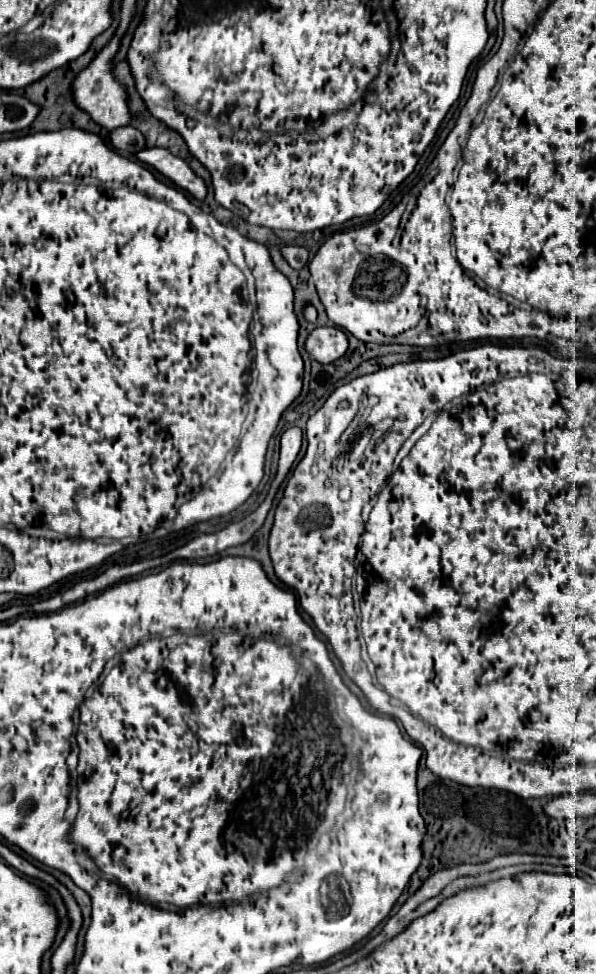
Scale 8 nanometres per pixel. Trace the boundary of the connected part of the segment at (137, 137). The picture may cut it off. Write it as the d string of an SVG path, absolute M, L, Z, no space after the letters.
M121 126L121 128L115 128L109 132L109 138L111 138L111 144L117 148L117 150L123 150L123 152L139 152L145 148L145 138L139 130L131 128L131 126Z

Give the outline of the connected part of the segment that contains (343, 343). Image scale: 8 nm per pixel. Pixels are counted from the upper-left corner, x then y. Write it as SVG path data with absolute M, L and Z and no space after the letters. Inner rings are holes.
M321 326L315 328L307 340L305 340L305 350L309 356L321 364L331 364L337 358L341 358L347 350L347 336L339 328L329 328Z

